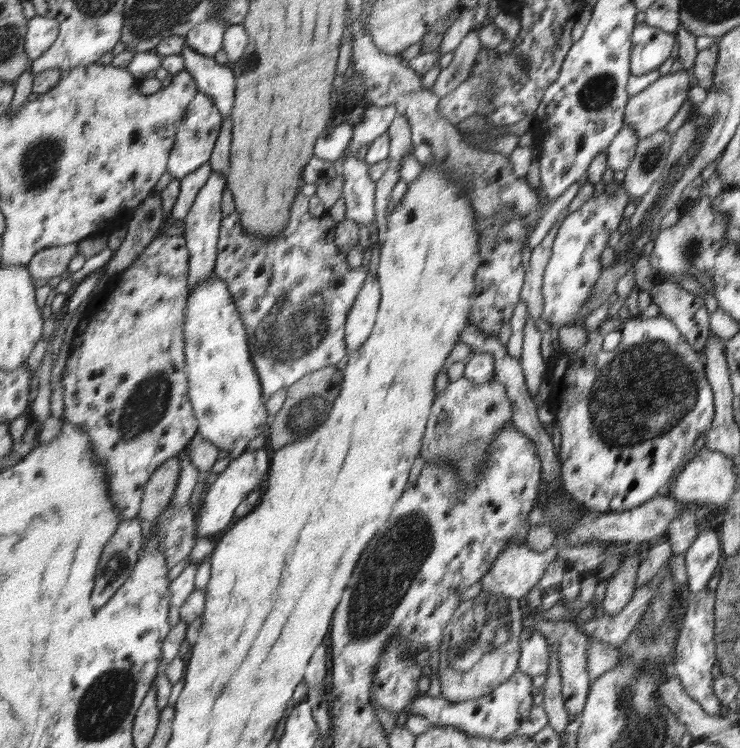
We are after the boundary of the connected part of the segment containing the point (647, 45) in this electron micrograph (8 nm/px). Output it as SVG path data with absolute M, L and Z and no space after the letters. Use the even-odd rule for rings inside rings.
M637 24L634 34L631 35L634 44L631 56L632 74L643 75L656 71L668 60L676 37L676 33L664 32L657 26Z

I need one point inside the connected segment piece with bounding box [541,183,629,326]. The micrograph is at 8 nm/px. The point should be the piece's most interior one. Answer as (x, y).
(574, 266)

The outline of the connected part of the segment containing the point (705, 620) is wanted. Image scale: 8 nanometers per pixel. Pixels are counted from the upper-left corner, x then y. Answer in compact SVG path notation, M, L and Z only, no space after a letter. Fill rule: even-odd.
M705 588L695 593L695 601L682 616L684 632L680 632L680 648L675 648L676 659L672 664L673 673L682 683L684 692L689 694L709 715L719 715L720 702L712 692L712 666L716 664L715 645L715 591Z

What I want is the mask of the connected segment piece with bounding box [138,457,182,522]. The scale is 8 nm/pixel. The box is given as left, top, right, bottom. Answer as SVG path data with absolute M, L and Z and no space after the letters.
M177 457L168 459L166 463L156 468L151 479L148 480L143 495L142 506L138 514L142 520L154 522L168 507L172 495L176 492L181 470L182 464L179 464Z

